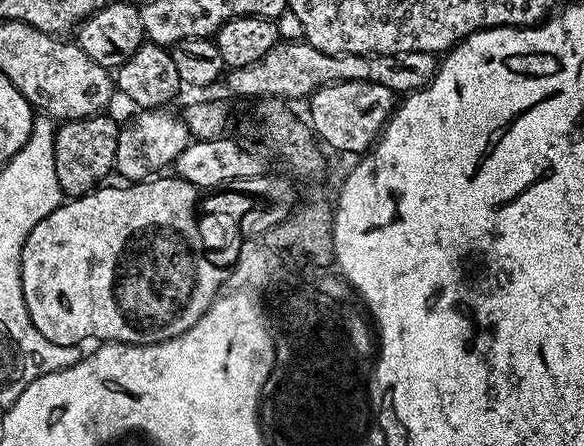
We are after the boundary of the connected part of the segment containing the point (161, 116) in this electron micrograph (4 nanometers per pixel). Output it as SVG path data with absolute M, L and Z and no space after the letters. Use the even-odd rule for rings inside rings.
M141 109L136 112L133 123L124 124L123 129L117 133L117 161L115 164L116 174L122 175L125 181L148 181L154 177L160 176L161 171L166 167L172 168L173 162L179 157L179 153L191 141L191 136L184 118L180 114L172 115L169 109Z

